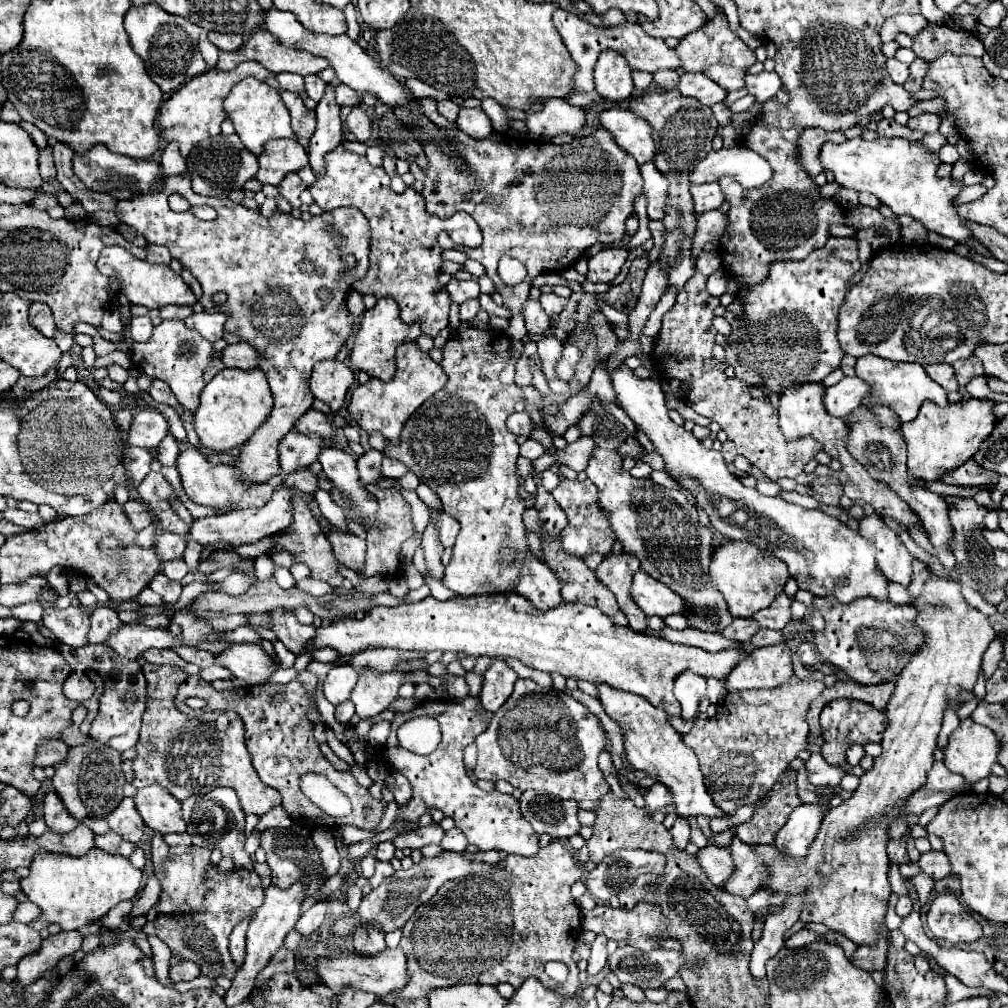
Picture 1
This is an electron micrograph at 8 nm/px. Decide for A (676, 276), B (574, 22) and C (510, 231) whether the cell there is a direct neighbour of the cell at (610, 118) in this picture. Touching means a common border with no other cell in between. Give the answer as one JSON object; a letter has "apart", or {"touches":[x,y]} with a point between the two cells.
{"A":{"touches":[650,129]},"B":"apart","C":{"touches":[620,146]}}

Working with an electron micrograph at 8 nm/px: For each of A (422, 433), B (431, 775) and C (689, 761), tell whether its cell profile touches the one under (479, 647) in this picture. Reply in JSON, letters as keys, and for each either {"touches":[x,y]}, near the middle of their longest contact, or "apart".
{"A":{"touches":[487,593]},"B":"apart","C":{"touches":[637,694]}}

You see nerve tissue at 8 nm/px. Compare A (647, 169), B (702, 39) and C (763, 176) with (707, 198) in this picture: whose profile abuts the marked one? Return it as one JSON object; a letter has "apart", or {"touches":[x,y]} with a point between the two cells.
{"A":"apart","B":"apart","C":{"touches":[704,182]}}

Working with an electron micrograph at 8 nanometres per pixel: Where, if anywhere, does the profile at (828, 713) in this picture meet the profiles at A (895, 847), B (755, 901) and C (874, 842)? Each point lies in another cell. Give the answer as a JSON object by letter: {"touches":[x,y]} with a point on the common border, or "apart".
{"A":"apart","B":"apart","C":{"touches":[885,725]}}

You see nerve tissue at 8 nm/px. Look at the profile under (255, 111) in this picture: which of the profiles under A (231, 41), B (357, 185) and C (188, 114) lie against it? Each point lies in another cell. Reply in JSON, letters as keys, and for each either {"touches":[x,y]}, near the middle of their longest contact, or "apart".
{"A":"apart","B":"apart","C":{"touches":[233,87]}}

